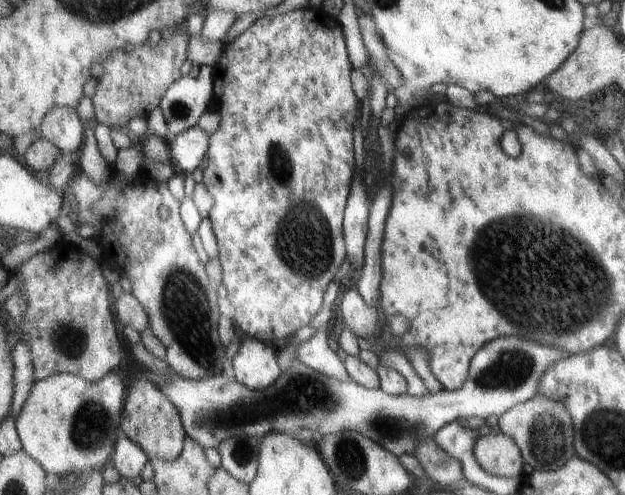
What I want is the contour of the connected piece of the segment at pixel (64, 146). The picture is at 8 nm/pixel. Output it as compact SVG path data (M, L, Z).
M56 107L48 113L46 123L39 129L44 139L55 143L64 153L74 153L82 147L82 143L86 145L86 126L79 110L72 107Z

